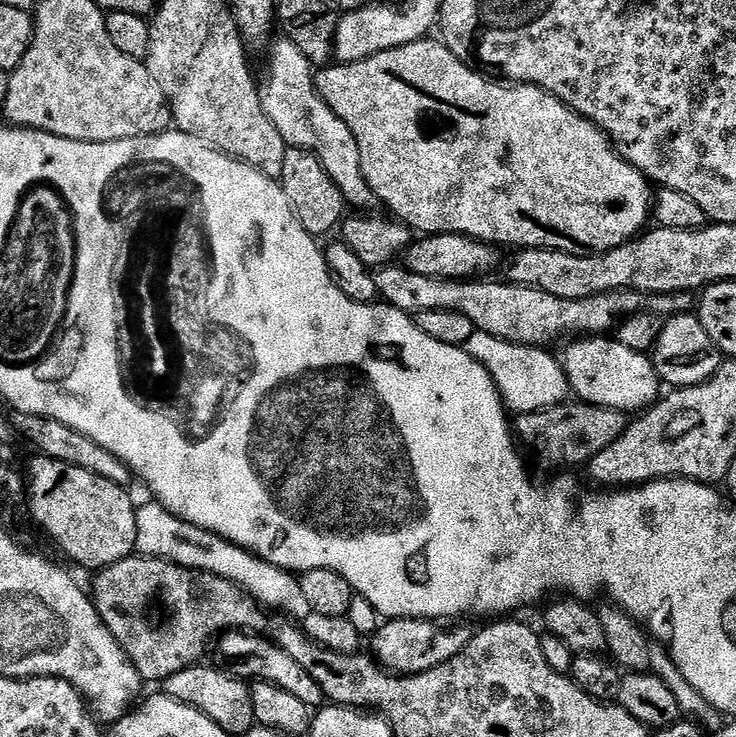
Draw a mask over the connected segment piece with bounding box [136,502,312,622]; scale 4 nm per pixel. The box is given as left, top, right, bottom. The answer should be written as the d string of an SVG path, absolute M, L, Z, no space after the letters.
M159 502L151 503L141 503L136 510L136 552L139 555L157 556L160 560L169 560L184 568L198 568L203 572L218 574L234 582L265 609L275 610L300 622L312 611L310 602L306 602L302 595L300 581L293 573L287 572L285 568L276 568L249 552L247 548L240 548L197 524L178 518Z

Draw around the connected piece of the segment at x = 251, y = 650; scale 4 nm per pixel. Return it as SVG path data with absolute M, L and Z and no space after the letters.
M231 630L224 632L215 641L214 652L215 648L217 654L225 660L223 663L241 680L245 682L265 680L271 684L282 686L282 690L294 694L313 710L319 709L325 703L326 697L324 691L318 686L318 682L314 682L314 678L310 678L310 674L306 674L306 670L302 670L302 666L298 666L298 662L294 662L294 658L290 658L290 654L283 652L279 646L272 643L271 639L260 634Z

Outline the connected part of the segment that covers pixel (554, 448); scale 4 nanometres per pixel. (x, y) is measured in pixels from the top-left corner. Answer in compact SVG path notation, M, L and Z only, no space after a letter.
M567 400L562 403L555 404L552 407L544 408L542 411L538 412L530 412L523 413L517 420L519 420L518 424L515 423L515 431L519 441L523 444L529 444L531 450L538 456L539 460L543 462L546 466L556 466L558 464L580 464L580 466L585 465L589 460L592 459L593 456L596 456L598 453L605 449L606 446L610 444L612 441L616 441L617 438L621 435L624 429L624 419L623 413L620 412L619 409L606 408L602 406L598 406L596 404L587 404L581 400Z

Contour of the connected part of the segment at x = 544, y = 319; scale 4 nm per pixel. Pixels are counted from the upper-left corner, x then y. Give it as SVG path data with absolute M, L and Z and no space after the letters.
M393 262L377 267L374 272L376 278L376 290L382 297L383 303L409 314L420 312L457 312L465 316L473 325L473 329L481 332L489 332L503 340L513 340L515 344L530 344L533 346L551 345L551 340L558 336L564 336L567 332L572 334L608 334L611 328L617 327L621 318L629 314L641 311L640 303L646 300L645 293L621 290L618 292L600 292L597 296L591 296L585 300L563 300L554 294L546 294L537 288L522 284L503 282L504 284L476 284L471 280L435 280L426 278L422 274L414 274L409 268Z

